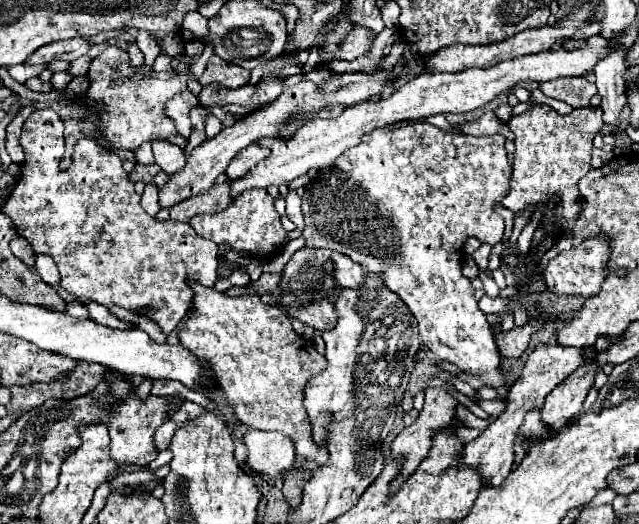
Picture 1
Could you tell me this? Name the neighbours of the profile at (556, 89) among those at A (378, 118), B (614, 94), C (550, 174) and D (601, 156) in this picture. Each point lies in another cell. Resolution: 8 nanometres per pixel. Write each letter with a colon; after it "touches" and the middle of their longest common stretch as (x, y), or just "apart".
A: touches (566, 76)
B: touches (595, 84)
C: touches (582, 106)
D: apart

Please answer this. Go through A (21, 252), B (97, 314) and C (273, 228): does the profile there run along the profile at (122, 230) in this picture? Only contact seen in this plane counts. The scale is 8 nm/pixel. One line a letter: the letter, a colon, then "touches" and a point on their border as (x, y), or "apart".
A: touches (28, 243)
B: touches (98, 303)
C: touches (200, 235)

